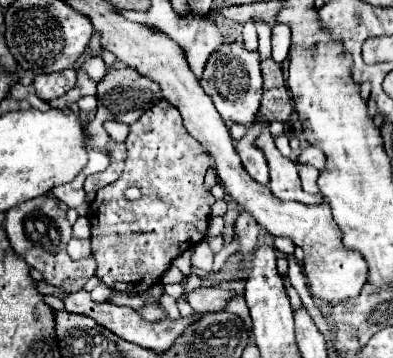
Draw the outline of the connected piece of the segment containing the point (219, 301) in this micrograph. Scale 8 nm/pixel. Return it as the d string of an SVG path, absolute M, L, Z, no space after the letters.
M198 287L194 291L188 291L188 303L198 313L216 313L226 307L226 303L236 295L236 291L224 291L216 287Z

